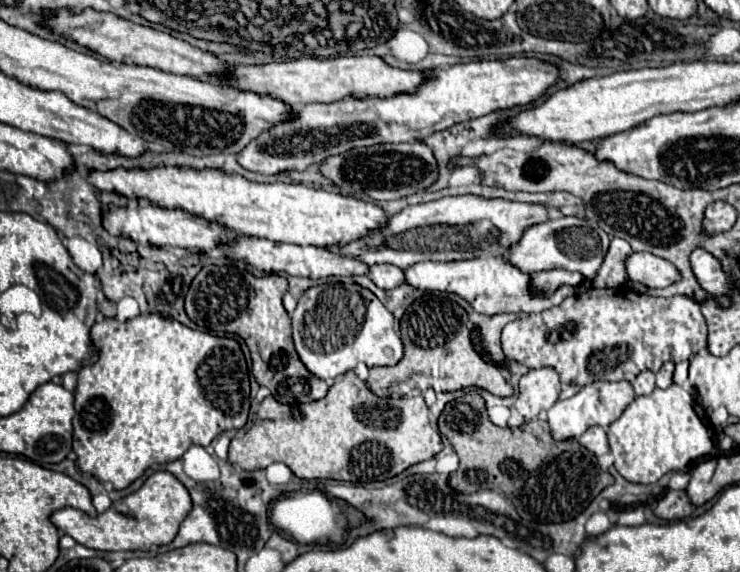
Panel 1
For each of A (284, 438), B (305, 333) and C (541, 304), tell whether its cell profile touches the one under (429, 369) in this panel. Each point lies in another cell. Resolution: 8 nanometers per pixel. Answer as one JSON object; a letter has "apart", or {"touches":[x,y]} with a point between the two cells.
{"A":{"touches":[387,397]},"B":{"touches":[398,361]},"C":{"touches":[435,291]}}

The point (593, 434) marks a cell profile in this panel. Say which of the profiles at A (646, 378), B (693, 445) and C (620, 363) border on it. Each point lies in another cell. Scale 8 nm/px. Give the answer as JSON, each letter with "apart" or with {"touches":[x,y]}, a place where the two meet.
{"A":"apart","B":{"touches":[608,441]},"C":"apart"}

